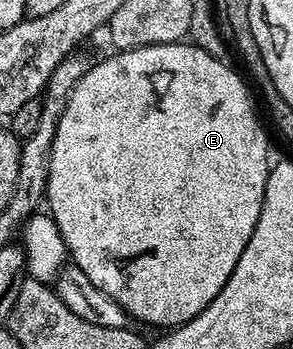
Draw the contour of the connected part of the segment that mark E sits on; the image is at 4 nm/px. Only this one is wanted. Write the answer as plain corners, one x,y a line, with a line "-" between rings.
191,41
117,51
110,59
97,64
94,62
90,66
74,87
62,117
58,120
54,143
51,145
50,169
44,195
44,202
47,205
49,203
48,214
53,216
55,225
59,225
59,233
63,233
68,258
76,267
83,269
83,273
87,273
95,289
103,289
111,301
123,305
130,320
137,322
138,319
153,327
172,329
182,327
203,313
203,309
207,309
207,305
219,297
219,289
227,285
243,249
247,249
247,241
251,241
251,233
255,233
255,221
259,221
259,209
263,205
263,193
271,166
269,139
261,128
257,107
249,96
250,84
245,84
229,65
224,59
211,57
211,53
196,47

